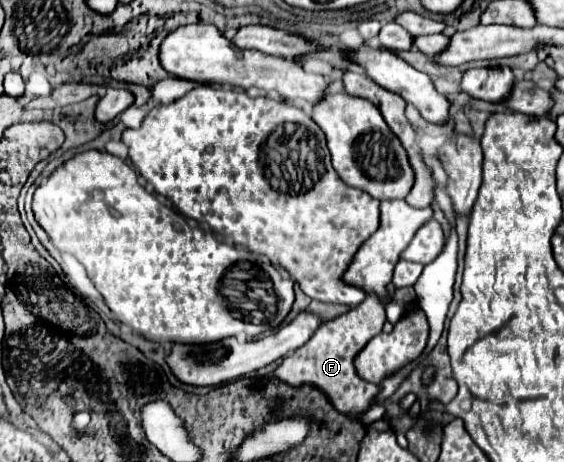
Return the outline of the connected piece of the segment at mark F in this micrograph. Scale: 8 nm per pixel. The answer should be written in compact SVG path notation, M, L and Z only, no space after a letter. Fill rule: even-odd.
M367 296L361 302L361 306L355 306L349 312L323 322L305 346L297 348L295 352L283 358L283 362L277 366L273 376L293 386L309 382L321 388L329 396L335 410L341 414L365 412L371 406L371 400L379 392L379 388L377 384L369 384L357 374L353 366L353 358L367 346L367 342L373 336L381 332L383 324L385 324L385 308L381 306L381 300Z

